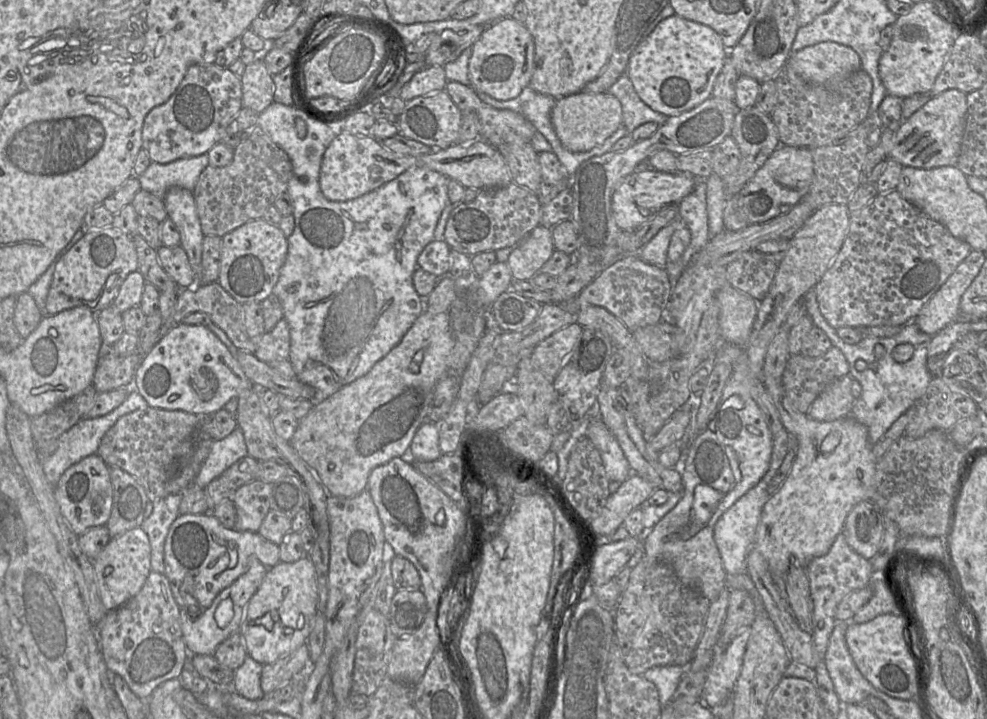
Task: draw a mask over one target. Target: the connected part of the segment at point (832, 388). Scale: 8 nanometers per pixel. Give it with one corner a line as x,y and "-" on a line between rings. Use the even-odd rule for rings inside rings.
850,375
840,377
822,390
806,413
816,421
832,421
850,415
855,398
851,393

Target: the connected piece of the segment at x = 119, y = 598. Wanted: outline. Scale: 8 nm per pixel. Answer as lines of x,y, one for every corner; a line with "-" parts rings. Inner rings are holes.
133,528
120,536
110,538
108,544
92,560
97,579
97,586
101,601
106,610
116,609
133,596
143,587
151,569
151,546
147,533
141,528
-
106,566
112,567
110,575
104,575

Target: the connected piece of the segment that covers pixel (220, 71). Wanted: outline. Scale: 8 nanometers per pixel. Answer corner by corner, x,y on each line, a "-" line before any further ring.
216,63
211,64
193,64
191,65
186,74
177,87
176,91
171,95
171,97
165,103
154,107
145,117
143,127
142,127
142,140
143,140
143,149
145,149
151,161
166,164
173,162
177,159
182,159
186,157
194,157
199,156
205,153
208,153
209,150
217,143
219,143
227,130
227,127
230,125
232,120
236,117
239,111
242,108
242,85
241,80
237,77
232,71
230,71
227,67
218,66

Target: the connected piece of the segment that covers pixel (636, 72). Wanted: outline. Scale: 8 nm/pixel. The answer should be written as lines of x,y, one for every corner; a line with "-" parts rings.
675,13
660,21
638,44
629,59
627,74
642,101
653,110
672,117
712,96
728,51
714,29

